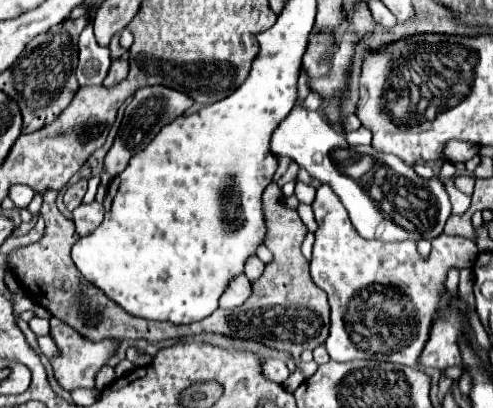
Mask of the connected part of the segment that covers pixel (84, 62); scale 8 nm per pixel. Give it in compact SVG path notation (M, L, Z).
M91 23L79 35L79 65L77 81L79 85L101 85L111 65L111 55L107 47L99 47L93 37Z

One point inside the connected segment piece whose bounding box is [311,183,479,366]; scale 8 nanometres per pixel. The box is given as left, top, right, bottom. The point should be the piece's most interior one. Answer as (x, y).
(381, 294)

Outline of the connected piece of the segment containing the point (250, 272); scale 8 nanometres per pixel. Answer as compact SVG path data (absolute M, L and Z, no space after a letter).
M252 256L245 264L244 274L250 281L259 278L265 269L265 264L256 256Z

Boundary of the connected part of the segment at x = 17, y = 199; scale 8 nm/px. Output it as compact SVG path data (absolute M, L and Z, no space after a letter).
M13 185L9 191L9 197L17 207L27 207L33 201L35 191L31 187L25 187L25 185Z

